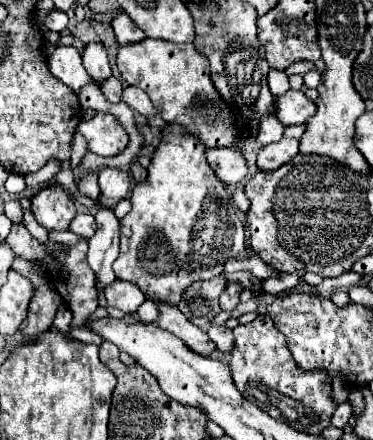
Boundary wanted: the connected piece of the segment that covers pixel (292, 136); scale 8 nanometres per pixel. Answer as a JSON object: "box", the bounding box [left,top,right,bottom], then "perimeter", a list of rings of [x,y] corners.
{"box":[257,124,305,172],"perimeter":[[[293,124],[289,128],[285,128],[285,134],[279,142],[273,142],[273,144],[267,144],[261,148],[259,156],[257,156],[257,166],[259,170],[263,172],[269,172],[269,170],[275,170],[279,168],[281,164],[289,162],[293,156],[299,154],[299,144],[301,144],[301,136],[305,132],[305,126],[301,124]]]}

